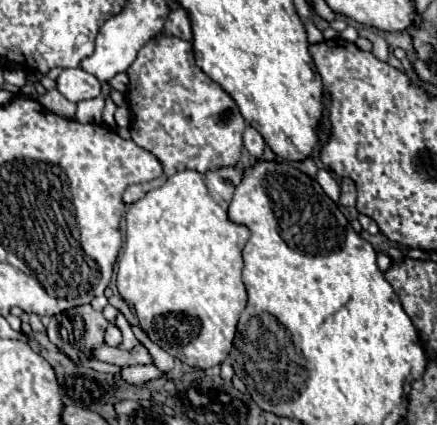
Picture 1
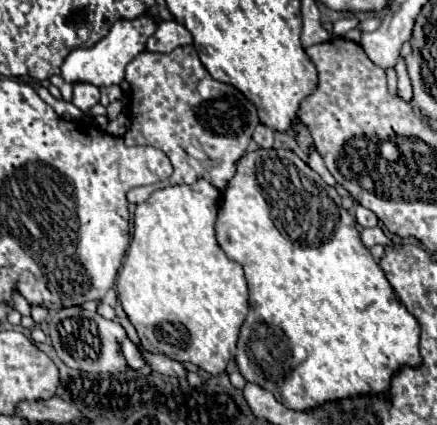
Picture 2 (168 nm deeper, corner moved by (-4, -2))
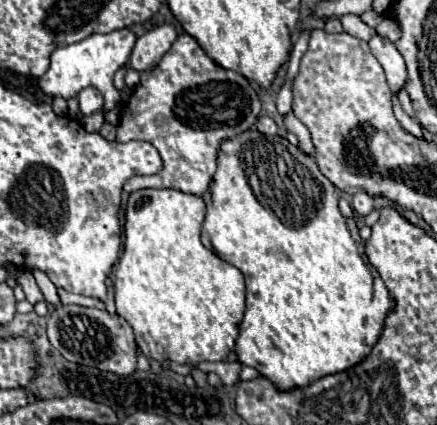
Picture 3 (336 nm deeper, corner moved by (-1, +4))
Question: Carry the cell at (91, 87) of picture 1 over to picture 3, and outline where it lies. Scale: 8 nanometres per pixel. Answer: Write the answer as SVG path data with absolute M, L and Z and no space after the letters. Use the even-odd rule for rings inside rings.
M84 88L80 94L78 94L78 102L80 102L80 112L84 116L88 114L94 114L98 110L102 110L104 106L104 96L96 90L96 88Z

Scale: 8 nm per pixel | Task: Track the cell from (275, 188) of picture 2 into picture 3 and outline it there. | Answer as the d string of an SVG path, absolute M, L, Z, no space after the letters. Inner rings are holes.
M246 130L242 136L234 140L224 140L218 152L218 170L210 182L210 198L212 204L206 210L206 234L202 240L210 246L222 260L236 266L246 278L246 312L240 324L240 336L236 340L236 354L240 364L256 368L264 378L268 378L280 392L288 392L294 388L304 388L322 376L344 372L356 364L360 364L380 340L386 328L386 316L394 312L396 302L390 296L388 288L382 284L382 278L374 268L370 268L370 260L364 252L364 240L358 234L358 226L352 218L344 218L338 210L338 192L334 184L318 170L314 158L306 156L298 146L292 146L282 136L264 136L258 130Z

